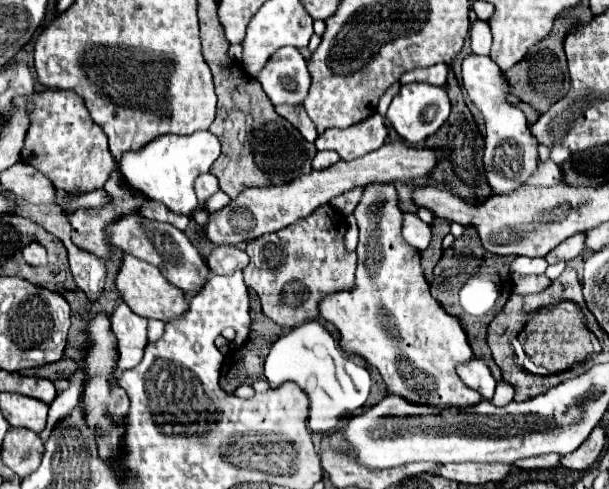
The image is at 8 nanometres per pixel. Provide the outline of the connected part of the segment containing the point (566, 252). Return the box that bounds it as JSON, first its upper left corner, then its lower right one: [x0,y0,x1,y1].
[546,234,586,264]

